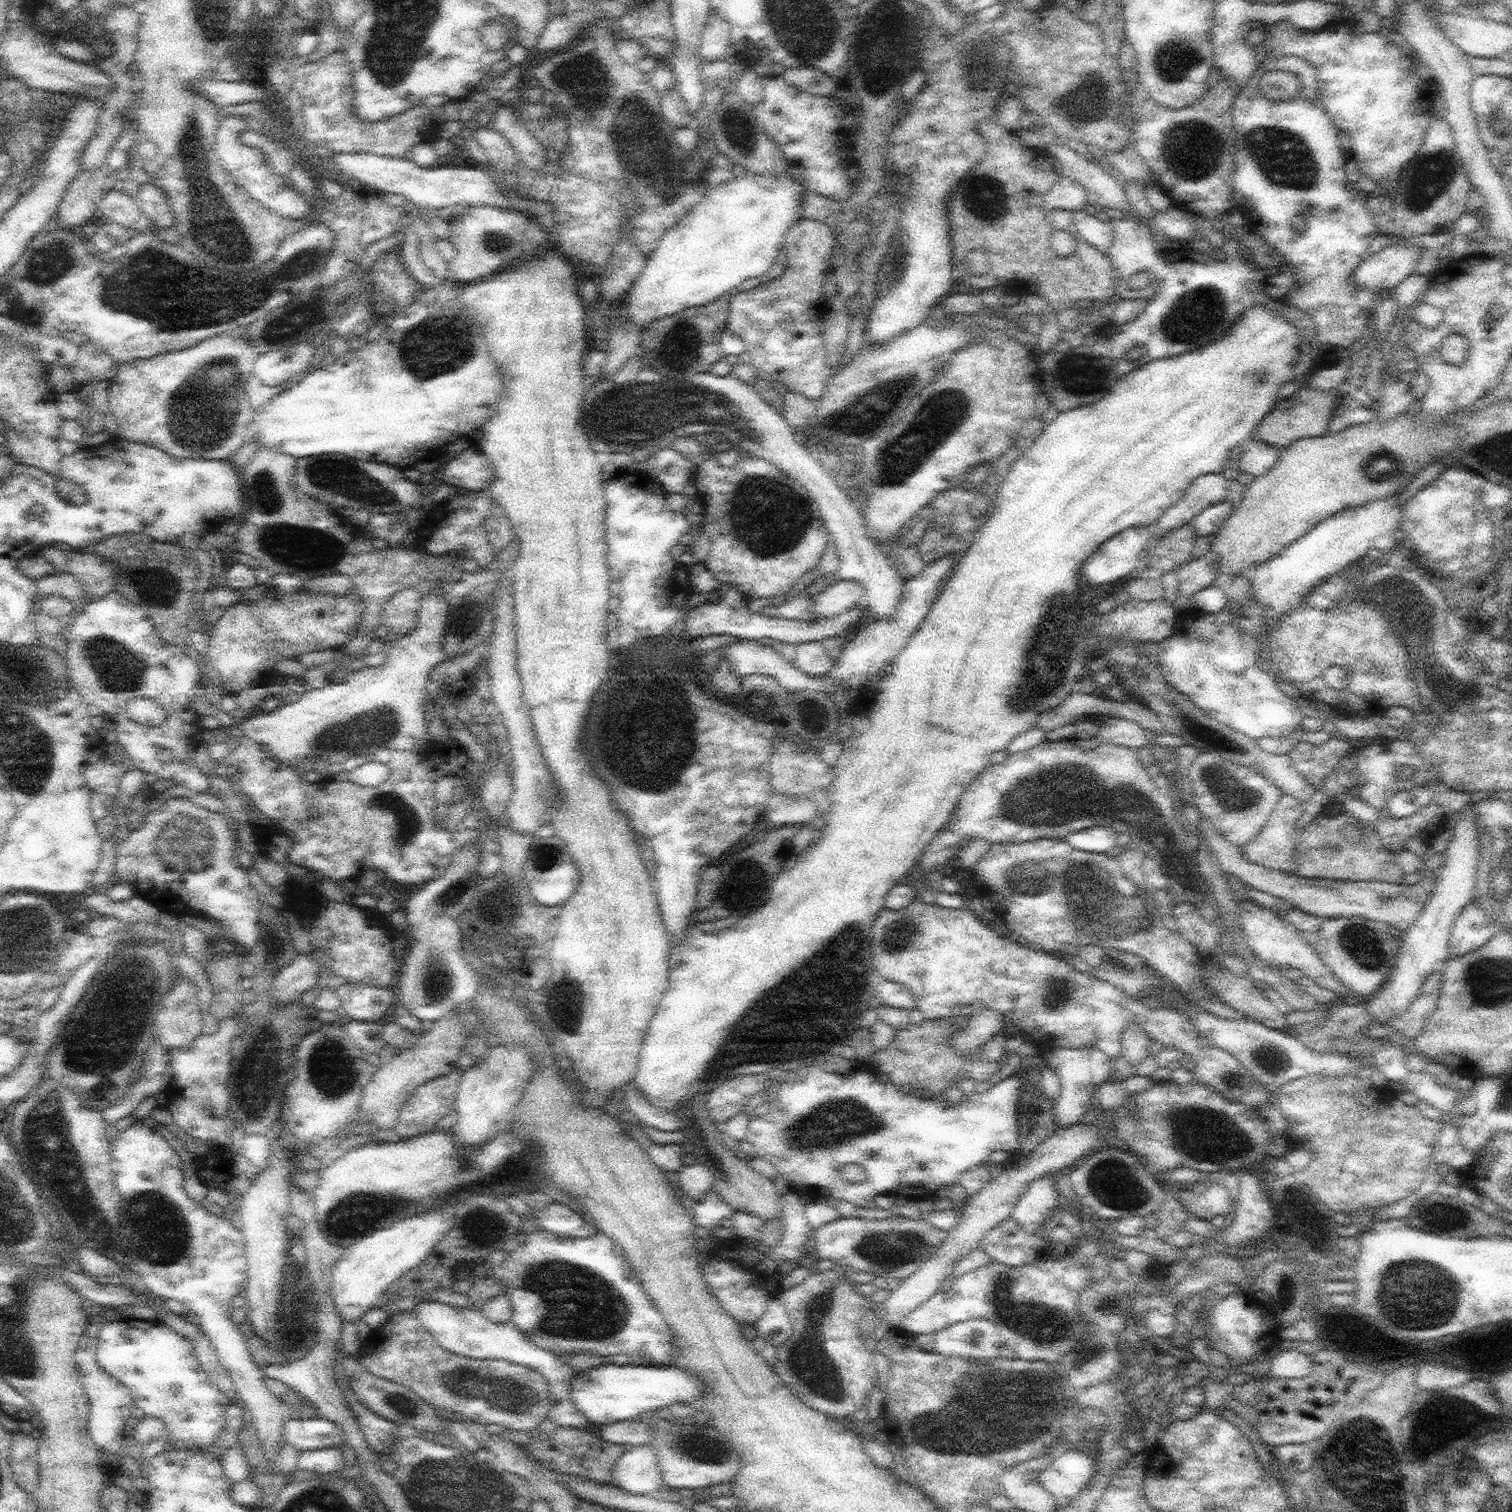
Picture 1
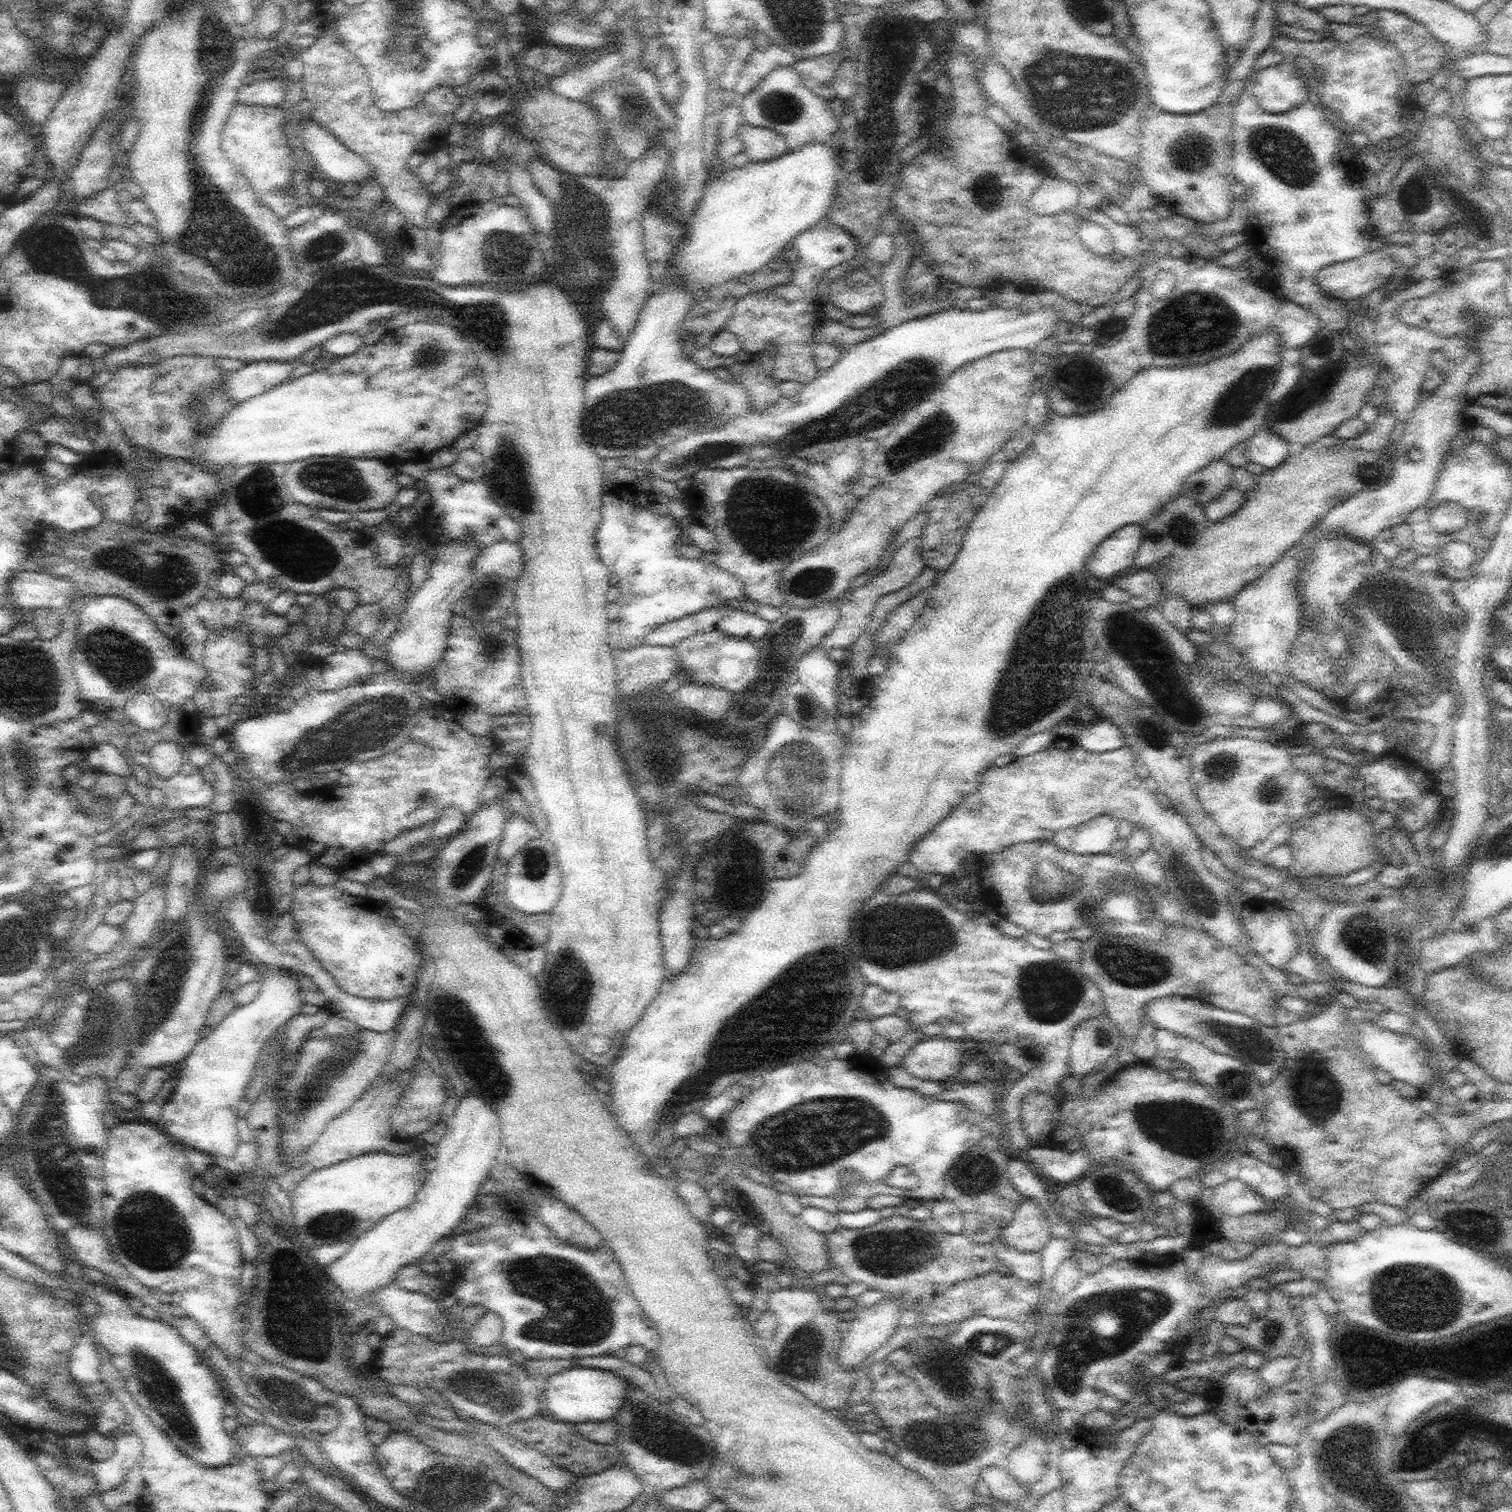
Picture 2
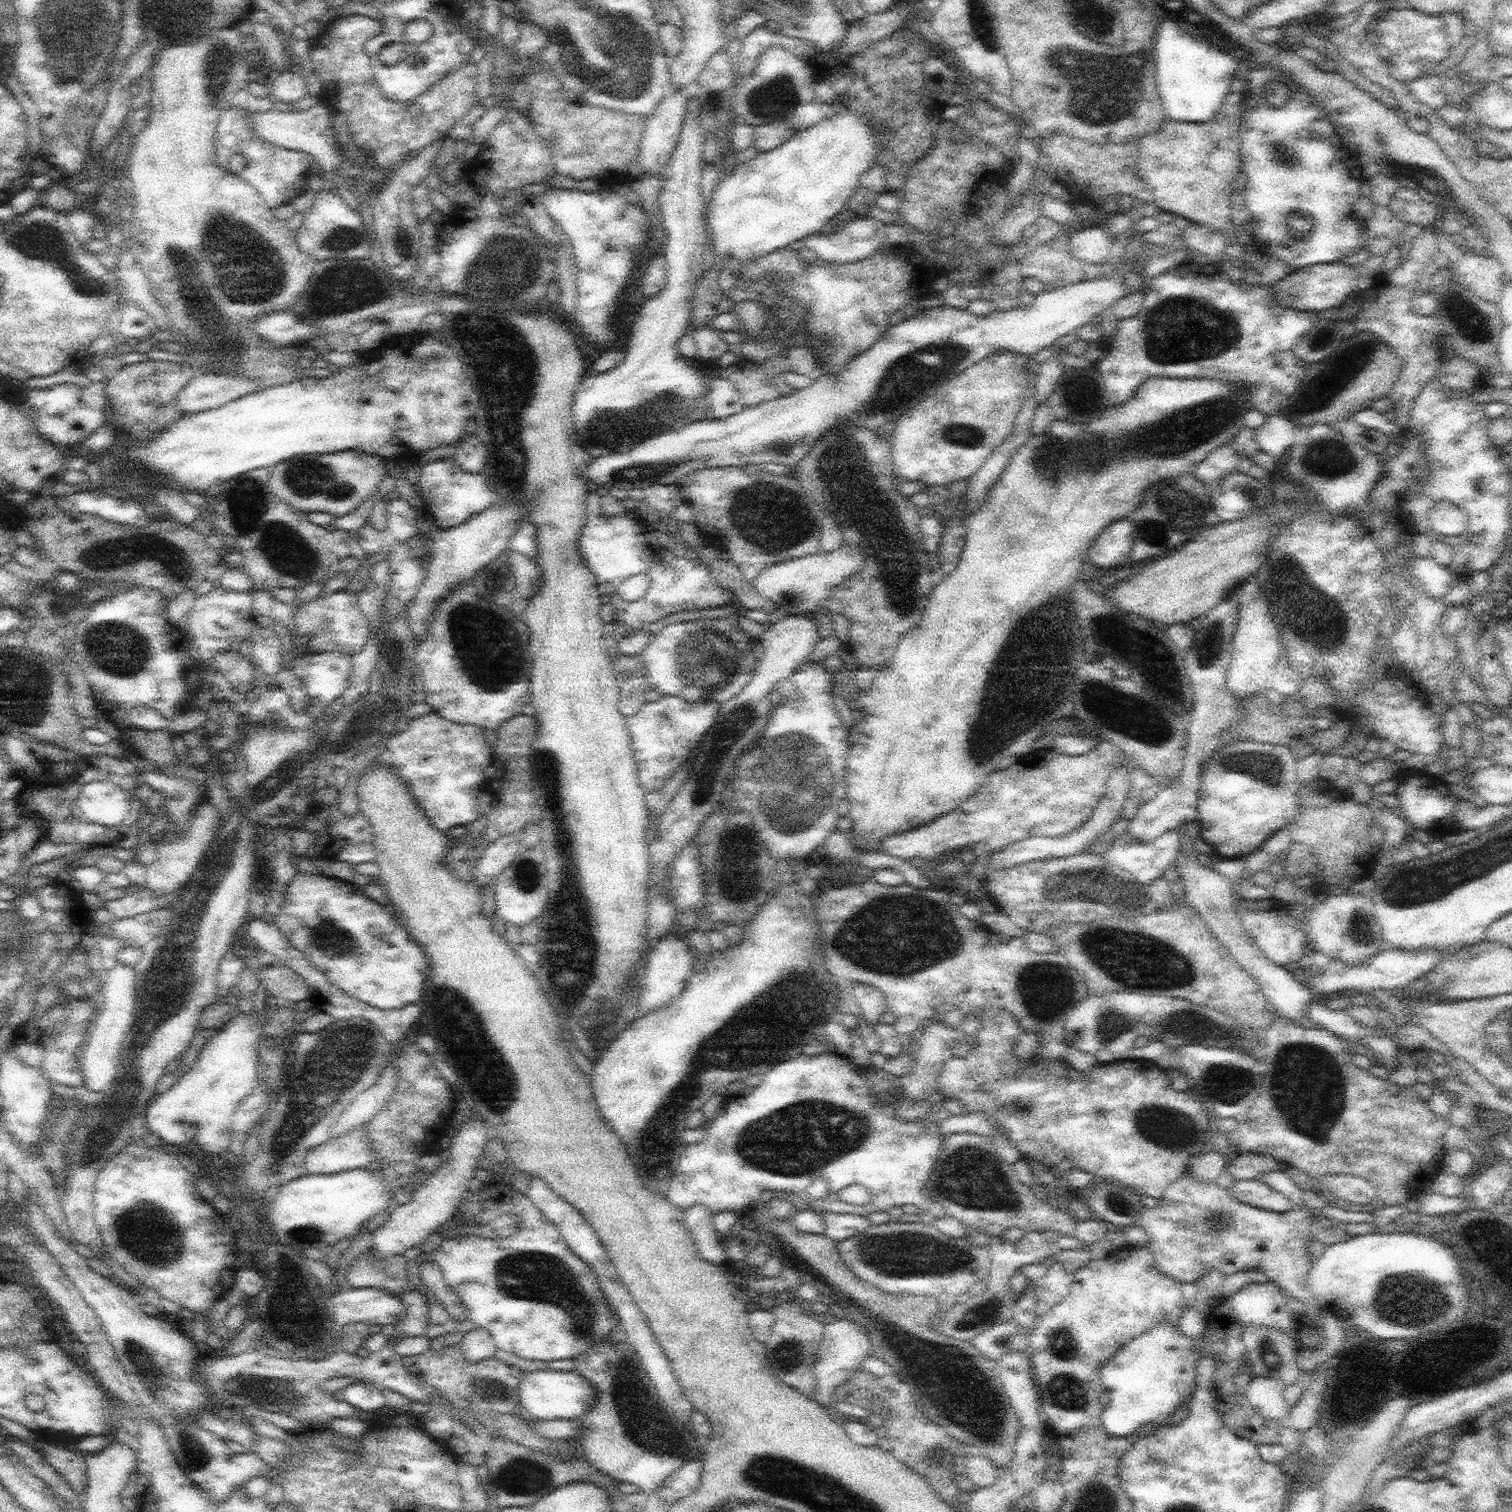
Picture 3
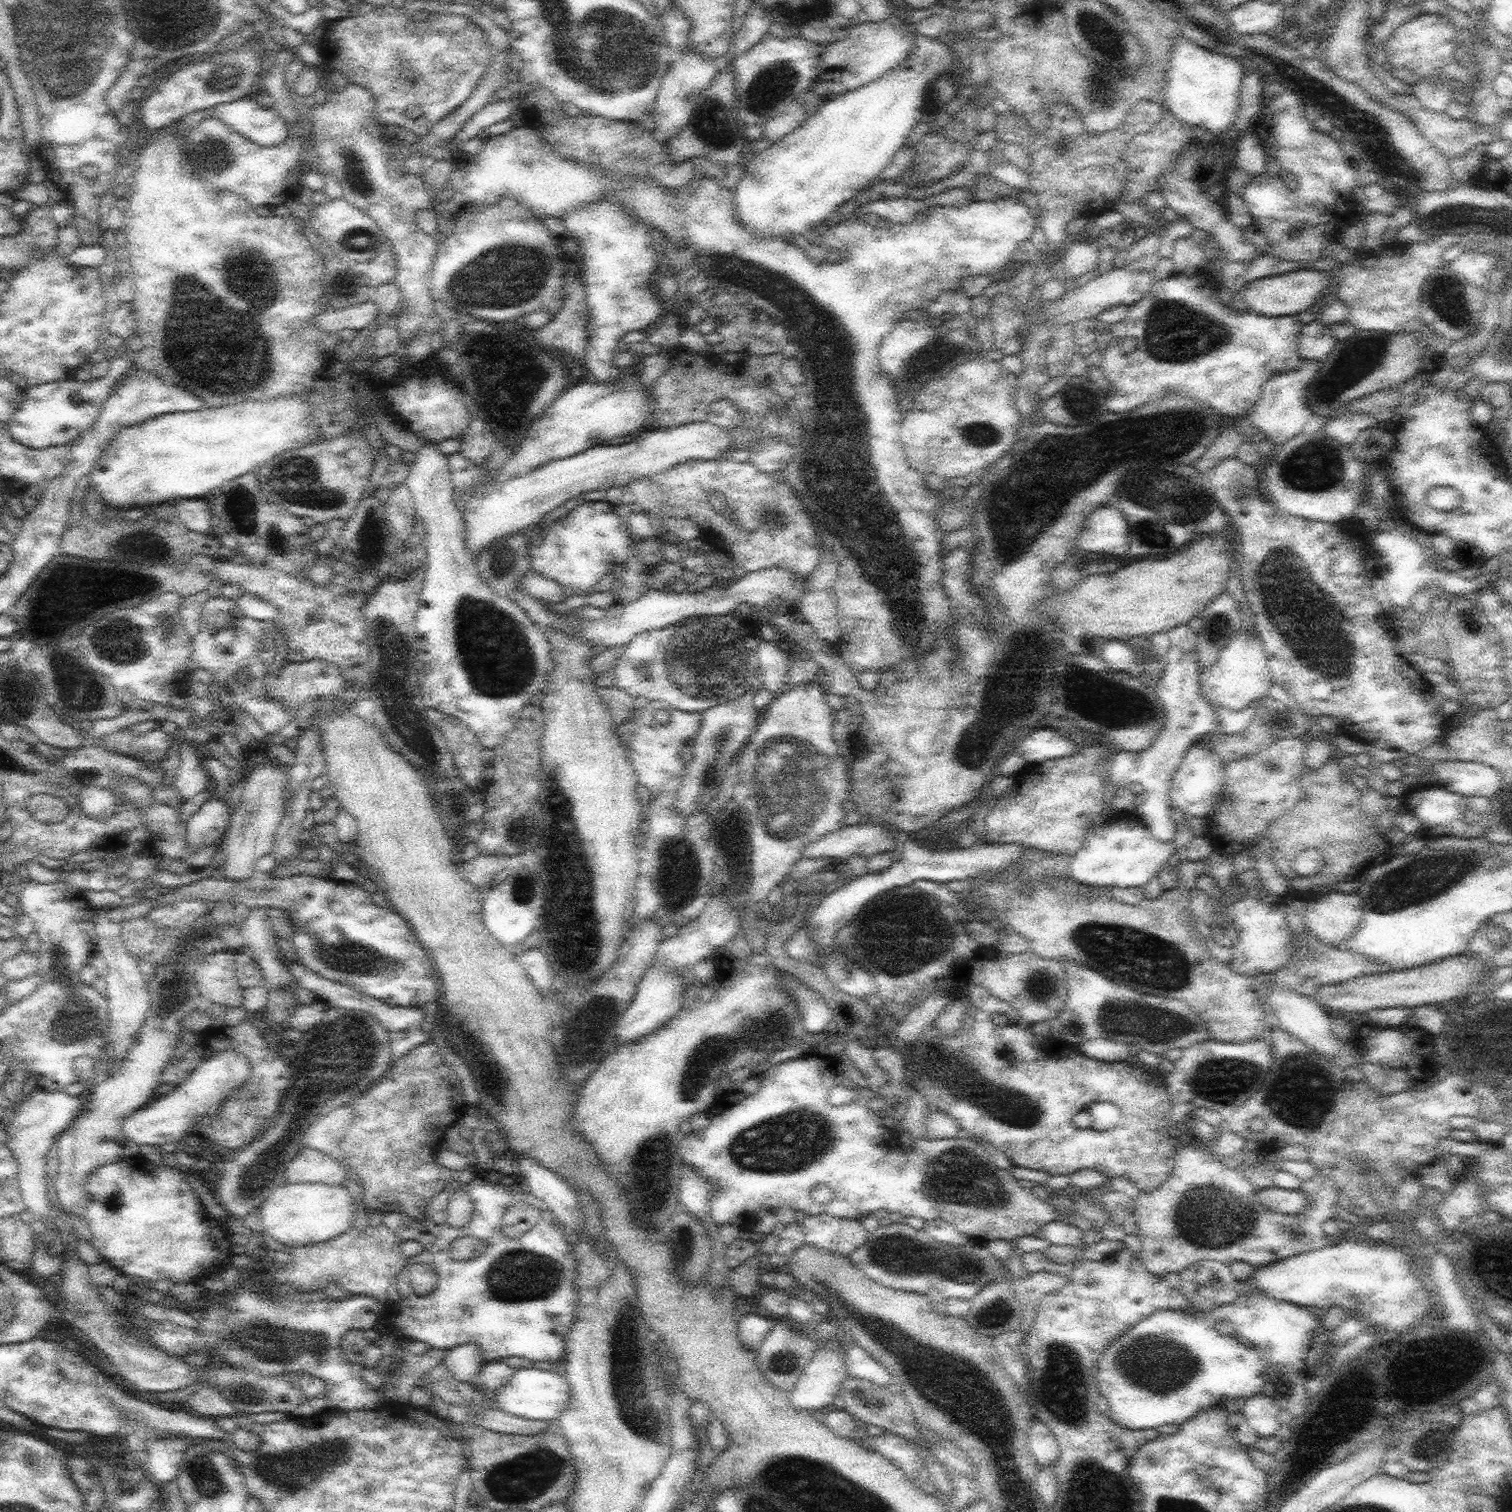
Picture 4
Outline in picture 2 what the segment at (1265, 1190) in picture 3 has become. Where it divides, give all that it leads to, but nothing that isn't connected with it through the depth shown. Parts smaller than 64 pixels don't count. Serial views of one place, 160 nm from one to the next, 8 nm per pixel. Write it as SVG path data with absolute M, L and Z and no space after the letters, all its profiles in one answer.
M1239 1178L1227 1180L1213 1191L1209 1205L1228 1216L1242 1216L1268 1210L1267 1200Z

